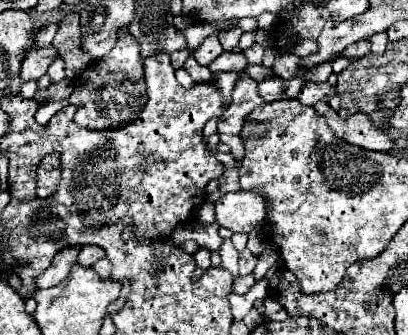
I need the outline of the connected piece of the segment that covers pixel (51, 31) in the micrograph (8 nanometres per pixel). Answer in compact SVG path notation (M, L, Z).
M47 26L47 28L41 28L41 30L37 32L37 36L35 36L35 46L37 46L37 48L49 46L51 40L53 40L53 36L55 36L55 32L57 32L57 28L59 28L59 26Z

